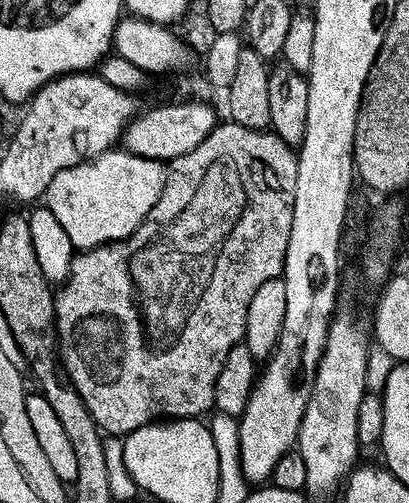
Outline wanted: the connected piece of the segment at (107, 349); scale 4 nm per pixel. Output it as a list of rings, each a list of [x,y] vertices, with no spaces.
[[[230,122],[216,123],[209,138],[205,138],[201,146],[189,150],[189,154],[181,154],[181,158],[166,165],[167,177],[161,198],[155,203],[153,210],[149,210],[149,214],[141,222],[141,226],[137,226],[132,236],[114,240],[112,244],[102,244],[99,248],[89,248],[72,256],[67,279],[58,285],[53,296],[55,326],[60,333],[71,332],[67,336],[69,343],[75,344],[79,340],[79,356],[67,356],[64,360],[62,358],[61,368],[66,379],[82,398],[96,426],[104,433],[122,438],[128,432],[164,418],[199,418],[204,415],[202,412],[210,413],[214,409],[213,390],[217,386],[217,374],[221,374],[221,366],[225,366],[229,350],[244,343],[249,302],[253,302],[253,294],[257,294],[257,289],[264,282],[278,280],[283,275],[289,230],[293,226],[293,194],[297,190],[298,161],[296,149],[270,130],[246,128]]]

